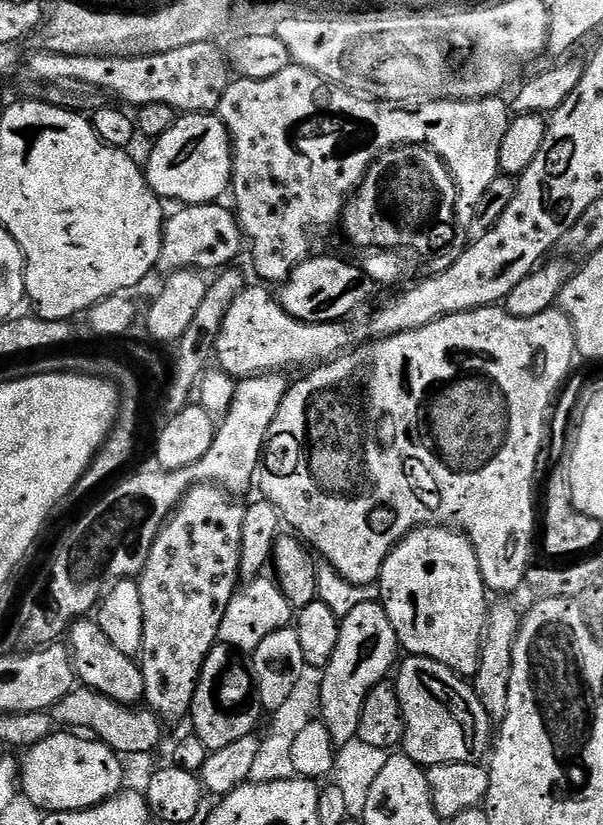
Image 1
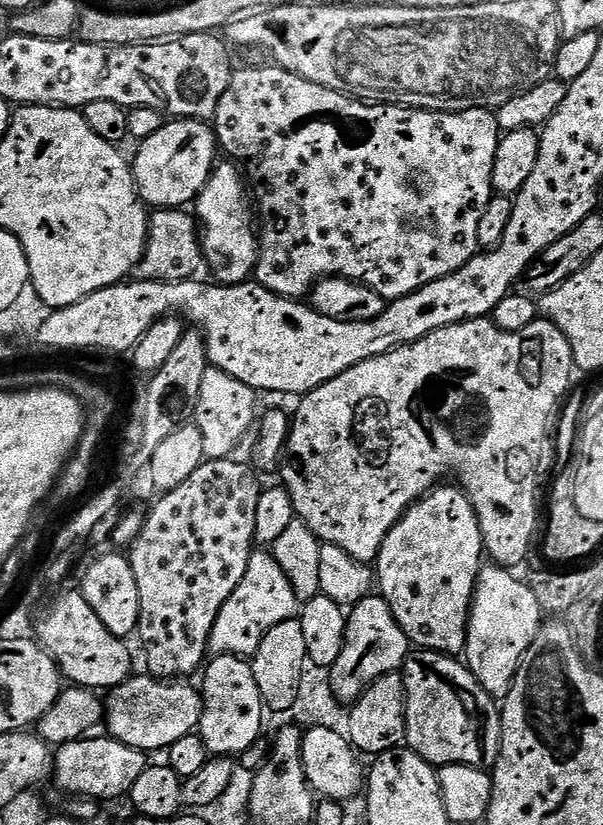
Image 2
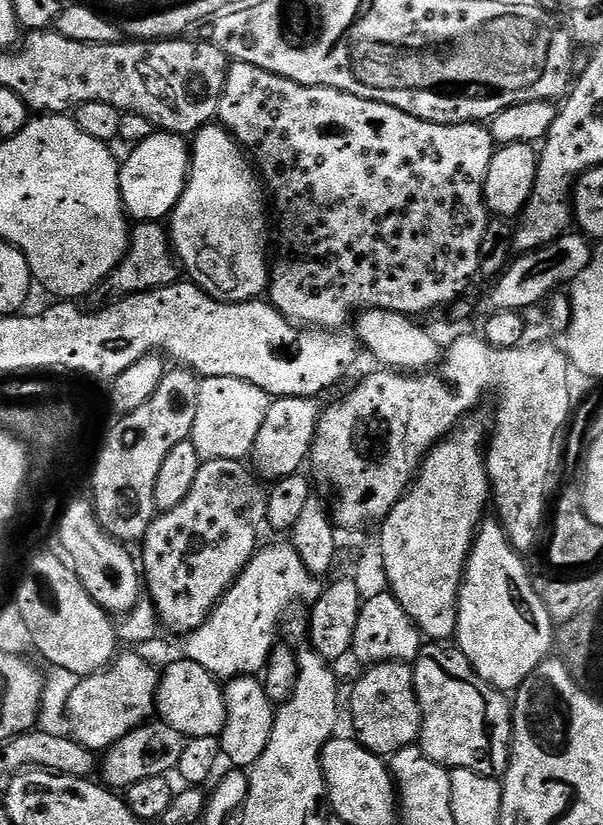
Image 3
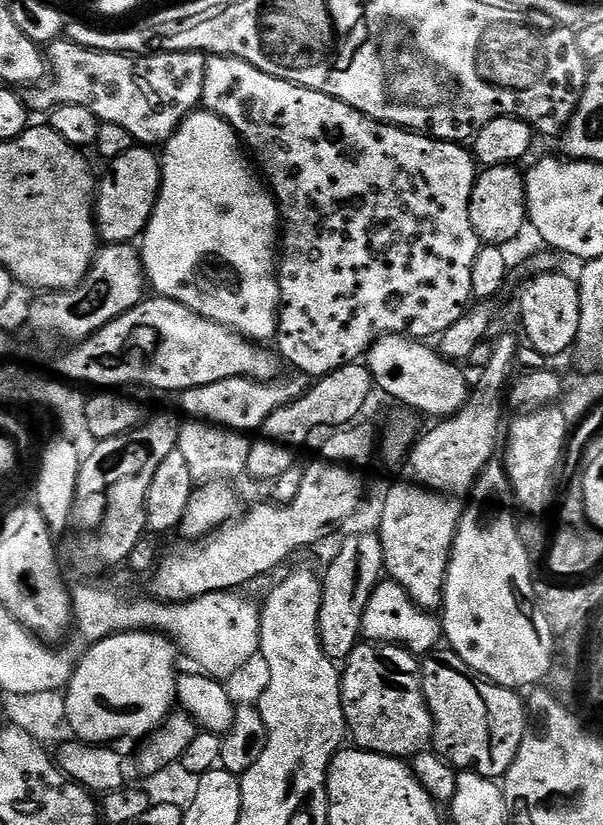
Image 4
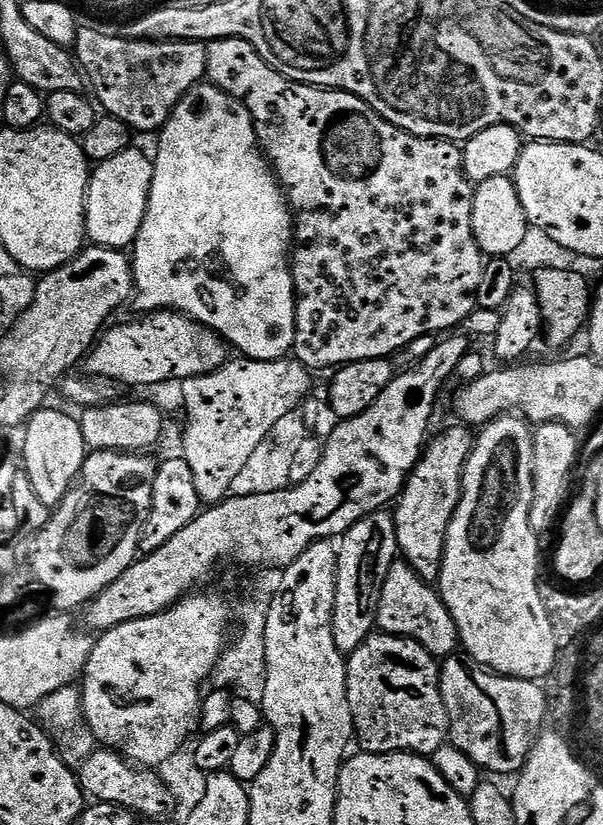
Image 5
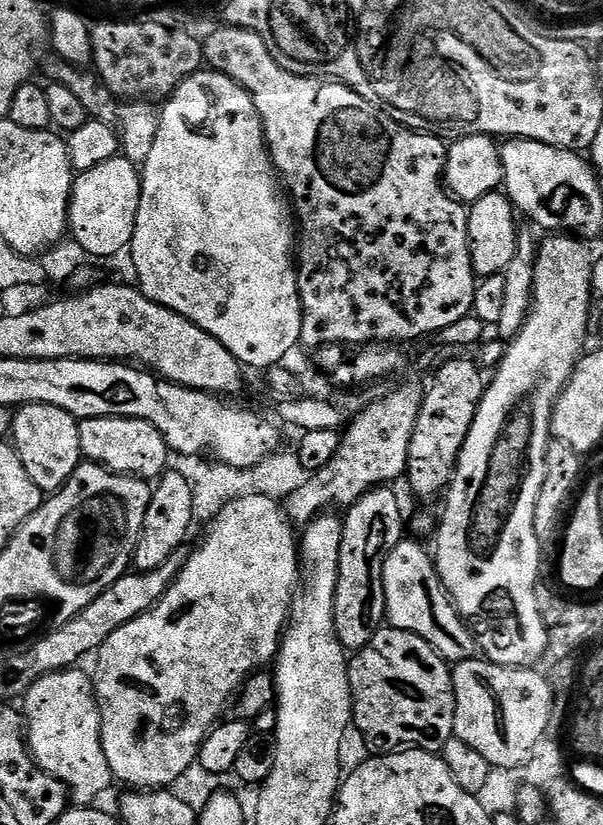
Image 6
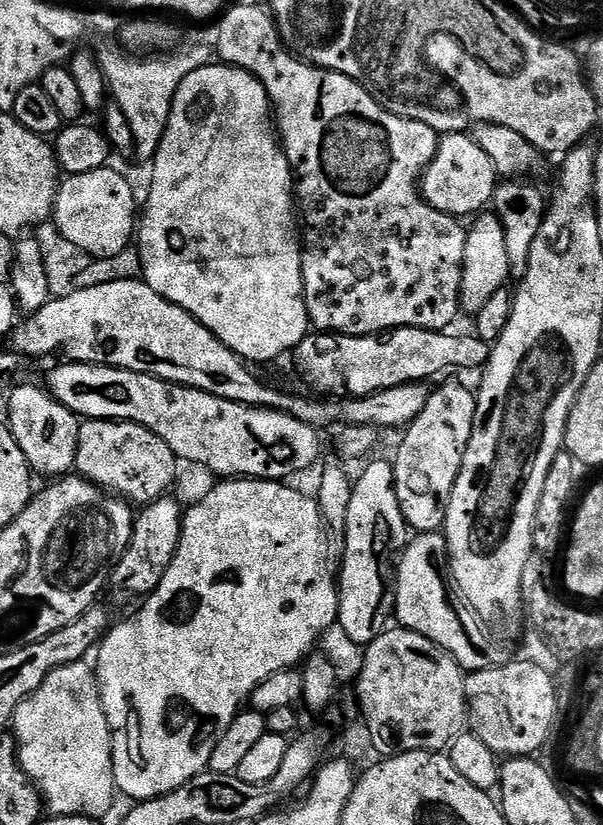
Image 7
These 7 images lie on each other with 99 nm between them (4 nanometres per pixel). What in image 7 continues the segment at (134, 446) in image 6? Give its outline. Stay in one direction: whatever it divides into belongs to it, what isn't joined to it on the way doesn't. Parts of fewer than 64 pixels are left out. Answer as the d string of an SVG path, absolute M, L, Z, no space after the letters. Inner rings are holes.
M84 420L78 434L75 471L136 506L153 504L173 491L176 455L150 430L122 420Z

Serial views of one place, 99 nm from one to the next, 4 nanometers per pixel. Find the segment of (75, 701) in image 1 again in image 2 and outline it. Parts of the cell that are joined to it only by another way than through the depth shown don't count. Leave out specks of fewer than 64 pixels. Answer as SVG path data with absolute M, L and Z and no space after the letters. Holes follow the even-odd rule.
M151 674L133 675L125 684L111 689L106 696L106 732L113 740L134 750L153 754L167 750L178 738L193 735L200 727L204 701L188 682L157 680Z

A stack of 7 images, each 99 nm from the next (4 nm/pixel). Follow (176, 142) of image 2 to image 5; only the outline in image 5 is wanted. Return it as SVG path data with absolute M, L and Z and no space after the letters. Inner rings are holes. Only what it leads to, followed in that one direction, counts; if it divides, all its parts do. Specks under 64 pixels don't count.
M129 146L122 154L114 154L114 158L106 158L106 162L91 169L84 199L84 230L87 239L97 248L131 249L146 218L154 178L153 157L136 147Z

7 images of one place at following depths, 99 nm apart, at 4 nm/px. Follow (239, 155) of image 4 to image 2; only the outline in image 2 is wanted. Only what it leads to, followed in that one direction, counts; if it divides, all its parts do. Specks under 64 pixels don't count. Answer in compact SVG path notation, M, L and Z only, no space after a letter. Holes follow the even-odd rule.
M220 162L213 168L208 185L194 201L194 215L202 233L200 246L206 268L225 286L245 283L256 271L258 232L254 227L254 208L246 195L241 169L235 163Z

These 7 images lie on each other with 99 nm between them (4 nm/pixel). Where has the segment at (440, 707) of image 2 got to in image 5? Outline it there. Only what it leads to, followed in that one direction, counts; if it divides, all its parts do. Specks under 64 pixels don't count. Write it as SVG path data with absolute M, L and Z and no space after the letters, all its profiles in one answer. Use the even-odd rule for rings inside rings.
M453 654L439 665L440 697L448 715L448 740L485 773L519 773L534 737L546 720L543 687L535 680L497 676L487 670L477 671L475 676L458 657Z

